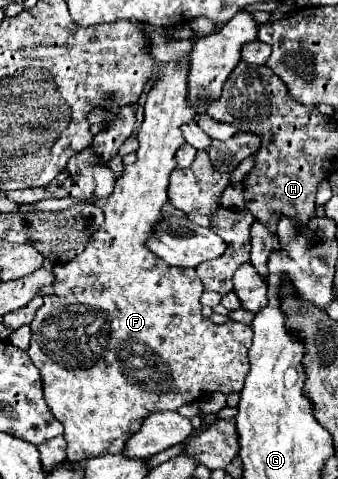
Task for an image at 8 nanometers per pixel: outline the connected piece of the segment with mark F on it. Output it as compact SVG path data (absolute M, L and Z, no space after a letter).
M188 58L184 60L184 64L180 68L174 68L174 64L162 64L160 72L162 72L160 80L156 82L156 86L150 90L150 94L146 98L144 122L142 122L142 126L138 130L138 142L140 142L140 148L136 152L138 160L134 164L126 166L122 178L116 180L114 190L112 190L112 194L108 198L100 198L100 200L88 202L88 204L98 206L104 212L106 220L100 226L100 230L88 240L86 250L80 256L76 256L74 260L70 260L66 264L54 266L54 276L56 276L54 292L44 296L44 304L40 306L40 310L36 312L36 316L34 316L32 324L30 324L32 338L30 338L28 354L30 354L32 362L40 370L46 404L48 404L50 412L54 414L54 418L64 426L64 438L66 438L66 444L68 444L66 456L68 456L70 462L82 462L86 458L96 458L96 456L104 456L104 454L120 454L124 444L130 438L128 430L140 430L144 418L154 414L154 412L178 410L180 406L184 406L188 402L194 402L198 398L204 398L206 394L212 394L212 392L224 392L224 394L240 392L240 388L244 386L244 378L248 374L248 368L250 368L250 364L248 364L248 348L252 344L252 328L246 326L246 324L240 324L240 322L230 322L230 320L224 322L224 324L212 324L208 318L204 318L202 312L200 312L200 308L202 308L200 294L202 294L204 286L200 284L200 278L196 276L196 272L192 268L170 268L170 266L166 266L160 258L156 258L146 248L146 240L150 238L150 234L156 228L156 224L160 224L160 220L162 220L160 210L162 210L164 202L168 202L168 178L170 178L170 172L176 168L174 154L186 142L182 132L180 132L180 126L190 122L196 116L196 110L192 110L192 106L188 104L188 98L186 98L188 96L188 82L186 82Z

